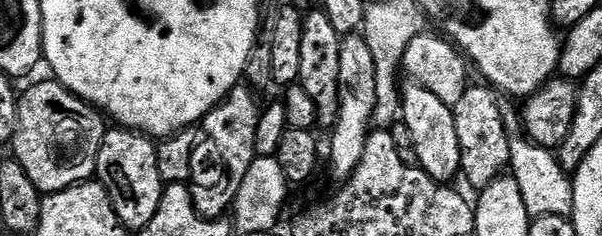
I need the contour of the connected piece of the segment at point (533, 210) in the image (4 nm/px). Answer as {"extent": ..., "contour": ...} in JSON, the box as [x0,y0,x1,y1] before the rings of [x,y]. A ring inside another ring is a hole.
{"extent":[497,95,573,218],"contour":[[[505,95],[498,96],[497,109],[501,114],[502,122],[505,123],[508,136],[511,136],[509,173],[517,179],[526,210],[532,218],[545,215],[570,218],[573,205],[572,178],[563,169],[558,156],[552,150],[541,148],[540,145],[521,136],[522,112],[520,106],[512,98]]]}

